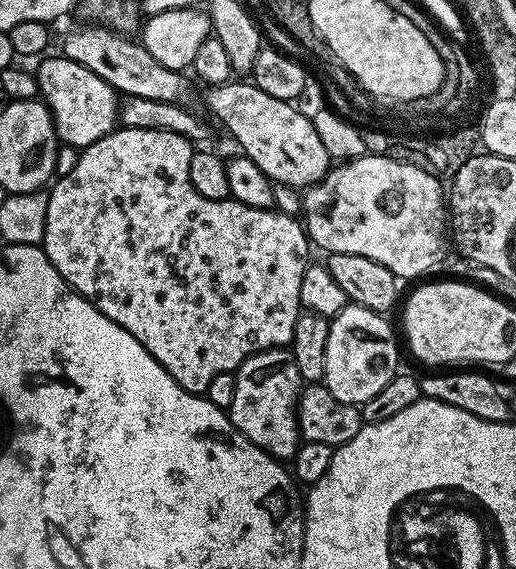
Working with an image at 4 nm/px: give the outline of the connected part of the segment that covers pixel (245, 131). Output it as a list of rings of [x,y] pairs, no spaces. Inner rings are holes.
[[[247,79],[212,85],[206,92],[208,111],[231,132],[232,139],[243,148],[240,149],[242,156],[253,159],[272,183],[306,187],[317,184],[326,175],[329,158],[325,143],[321,143],[321,135],[317,135],[314,120],[294,109],[292,102],[265,95],[265,91]]]

